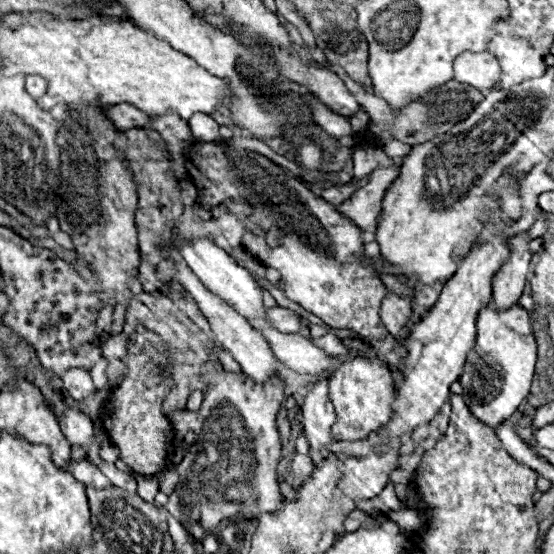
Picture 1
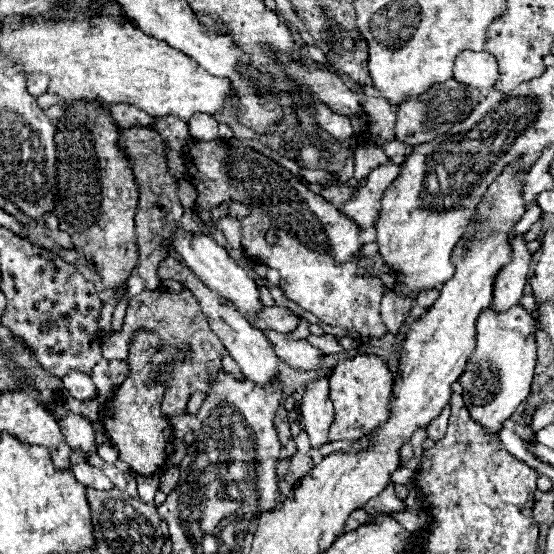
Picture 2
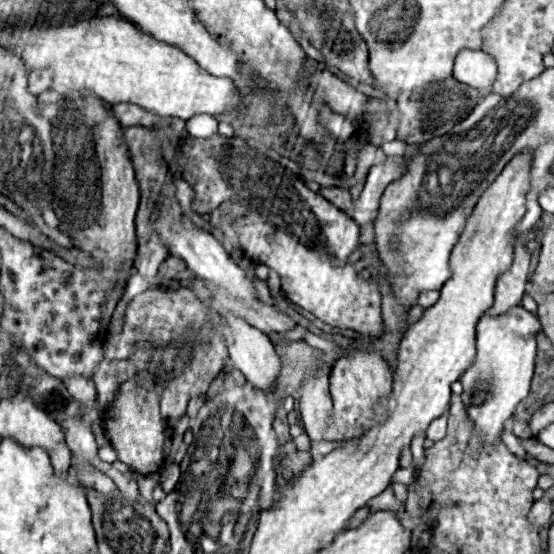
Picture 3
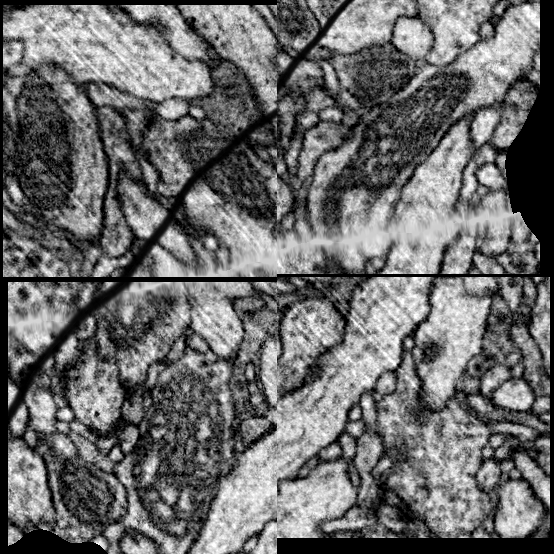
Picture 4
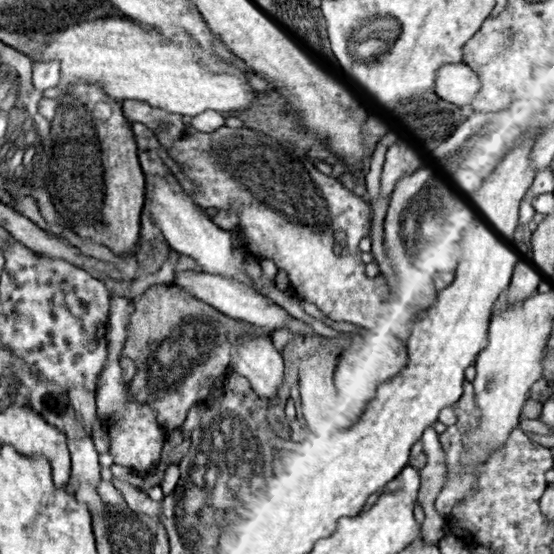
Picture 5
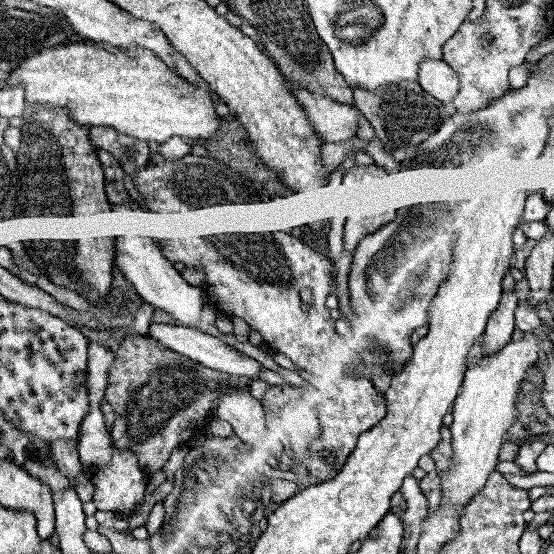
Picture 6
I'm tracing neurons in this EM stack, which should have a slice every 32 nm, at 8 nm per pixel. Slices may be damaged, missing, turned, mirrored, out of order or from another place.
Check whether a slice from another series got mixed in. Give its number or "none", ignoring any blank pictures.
none

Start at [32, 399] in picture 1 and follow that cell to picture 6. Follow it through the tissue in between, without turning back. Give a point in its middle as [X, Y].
[13, 489]

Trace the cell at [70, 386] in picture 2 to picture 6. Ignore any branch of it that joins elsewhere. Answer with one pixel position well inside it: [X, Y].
[66, 461]

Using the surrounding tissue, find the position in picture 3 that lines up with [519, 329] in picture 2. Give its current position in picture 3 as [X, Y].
[519, 329]

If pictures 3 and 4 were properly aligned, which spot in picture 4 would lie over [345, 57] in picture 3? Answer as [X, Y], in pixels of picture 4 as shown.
[298, 35]

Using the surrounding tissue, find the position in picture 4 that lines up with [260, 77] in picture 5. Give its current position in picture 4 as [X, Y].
[226, 66]

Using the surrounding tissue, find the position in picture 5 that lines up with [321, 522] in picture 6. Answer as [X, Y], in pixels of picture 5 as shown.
[337, 475]

